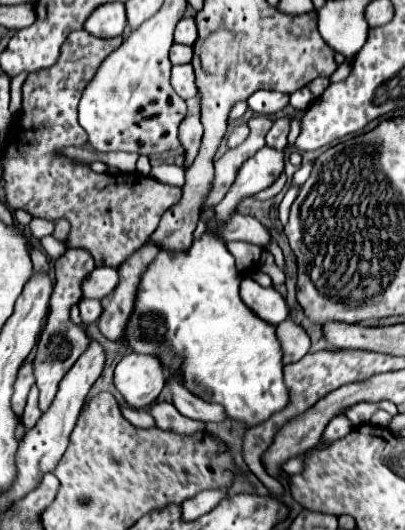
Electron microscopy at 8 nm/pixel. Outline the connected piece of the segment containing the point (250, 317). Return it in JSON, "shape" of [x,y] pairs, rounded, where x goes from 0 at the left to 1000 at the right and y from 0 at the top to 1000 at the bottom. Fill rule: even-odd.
{"shape":[[[516,432],[462,474],[398,474],[353,511],[328,591],[304,625],[304,651],[328,666],[383,670],[402,692],[437,696],[442,723],[501,757],[556,768],[560,787],[630,806],[709,764],[709,730],[699,723],[694,651],[679,640],[679,617],[640,602],[590,560],[595,519],[556,458]]]}

